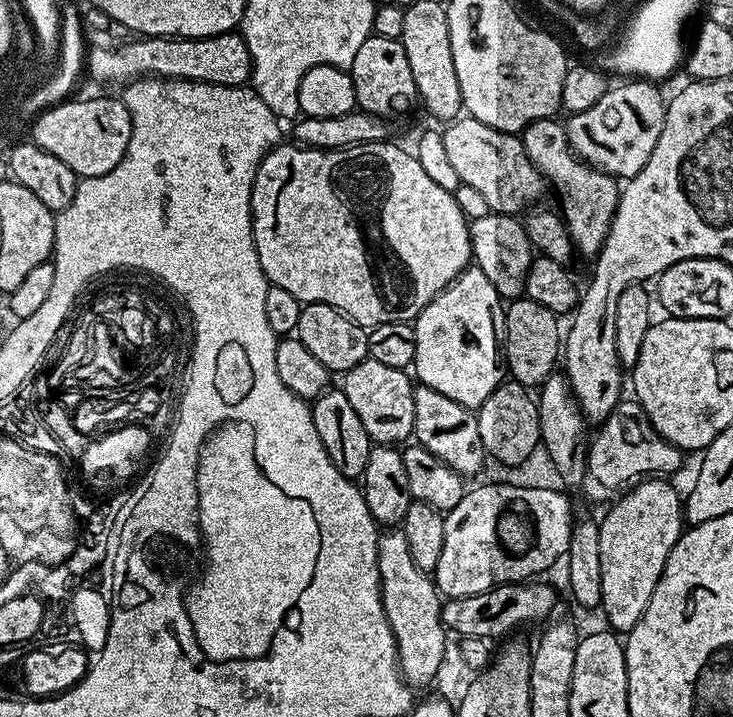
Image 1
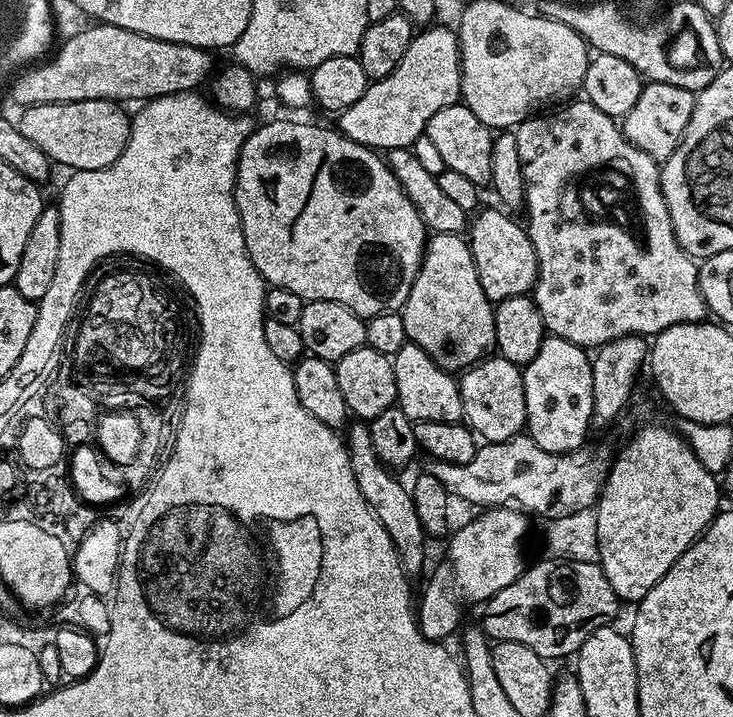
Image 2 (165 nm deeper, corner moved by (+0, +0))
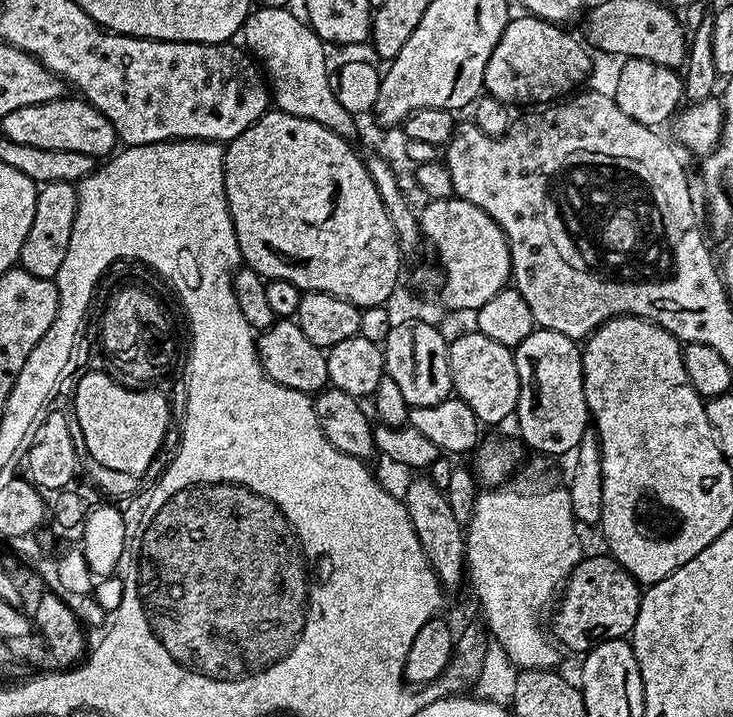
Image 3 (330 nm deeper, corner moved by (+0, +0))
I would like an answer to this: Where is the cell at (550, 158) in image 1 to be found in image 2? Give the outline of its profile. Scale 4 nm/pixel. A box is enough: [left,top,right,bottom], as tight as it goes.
[515,98,706,350]

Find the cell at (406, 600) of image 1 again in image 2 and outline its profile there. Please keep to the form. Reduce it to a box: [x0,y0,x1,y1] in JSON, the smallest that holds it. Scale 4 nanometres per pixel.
[346,422,426,577]

